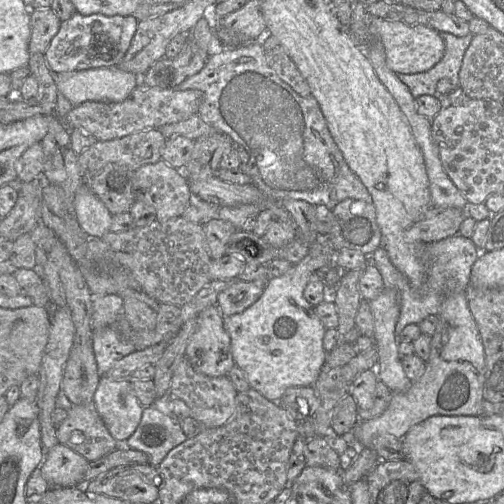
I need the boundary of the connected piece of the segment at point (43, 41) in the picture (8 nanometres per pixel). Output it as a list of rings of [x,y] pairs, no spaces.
[[[51,8],[31,9],[29,53],[44,54],[60,29],[61,20]]]

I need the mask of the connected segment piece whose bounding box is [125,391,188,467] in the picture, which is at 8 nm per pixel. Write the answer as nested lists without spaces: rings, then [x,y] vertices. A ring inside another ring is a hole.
[[[167,391],[156,398],[152,405],[144,407],[141,420],[134,433],[125,441],[133,450],[144,452],[148,465],[158,467],[167,454],[188,439],[181,428],[181,420],[170,409],[171,394]],[[156,408],[168,413],[167,416]]]

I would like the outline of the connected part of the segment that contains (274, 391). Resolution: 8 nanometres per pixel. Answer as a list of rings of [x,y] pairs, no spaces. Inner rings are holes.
[[[320,238],[310,245],[308,255],[300,262],[293,264],[288,272],[280,277],[271,278],[261,297],[241,313],[223,318],[224,329],[230,336],[231,352],[235,365],[245,373],[250,388],[256,390],[266,399],[280,399],[287,388],[313,386],[325,363],[327,352],[323,348],[323,326],[312,306],[304,298],[304,289],[312,273],[325,266],[335,265],[336,250],[327,238]]]

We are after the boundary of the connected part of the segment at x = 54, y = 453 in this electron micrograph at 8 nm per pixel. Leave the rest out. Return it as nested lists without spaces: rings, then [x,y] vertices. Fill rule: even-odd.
[[[58,443],[47,451],[39,468],[49,488],[65,488],[83,482],[88,464],[82,455]]]

